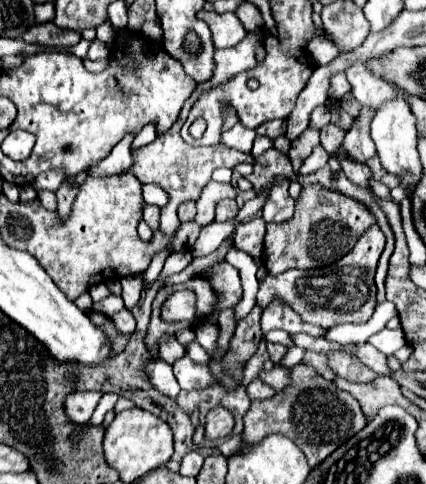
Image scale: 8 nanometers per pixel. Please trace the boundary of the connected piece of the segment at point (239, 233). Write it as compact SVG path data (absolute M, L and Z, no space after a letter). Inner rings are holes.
M262 218L242 222L234 232L234 246L238 250L250 254L252 258L262 258L264 232L266 232L266 222Z

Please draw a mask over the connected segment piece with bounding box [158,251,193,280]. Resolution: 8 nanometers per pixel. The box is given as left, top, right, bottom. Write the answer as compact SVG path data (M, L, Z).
M181 251L170 255L164 263L160 278L167 278L175 273L181 272L192 261L193 257L190 251Z

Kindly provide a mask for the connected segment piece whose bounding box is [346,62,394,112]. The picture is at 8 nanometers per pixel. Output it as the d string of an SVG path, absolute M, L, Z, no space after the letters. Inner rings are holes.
M358 62L358 64L350 66L346 76L348 76L348 82L352 86L352 96L356 96L356 100L362 106L372 108L374 112L376 112L376 108L380 108L380 104L394 98L394 90L386 82L374 78L368 72L364 62Z

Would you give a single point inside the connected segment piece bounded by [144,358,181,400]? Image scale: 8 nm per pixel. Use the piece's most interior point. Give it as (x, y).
(159, 373)

